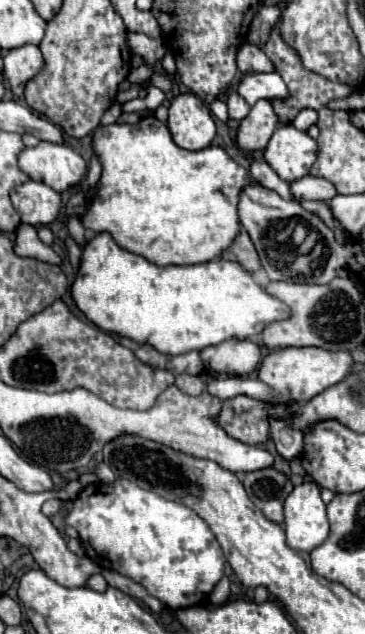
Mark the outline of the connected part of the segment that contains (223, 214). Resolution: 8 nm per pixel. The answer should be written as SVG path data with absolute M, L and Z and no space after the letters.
M146 117L146 119L142 119L142 121L134 123L134 125L114 123L114 125L108 125L108 127L98 127L94 131L94 137L92 137L92 151L94 151L94 155L98 157L98 161L102 165L102 175L100 175L100 181L96 183L94 199L90 199L88 211L82 215L82 225L86 229L92 229L94 233L108 231L122 249L126 249L130 253L136 253L136 255L142 255L144 259L148 259L154 265L194 265L194 263L204 263L204 261L212 261L212 259L220 257L220 253L224 249L228 249L228 245L234 241L236 233L240 231L236 201L238 201L240 189L244 185L248 185L250 179L248 179L248 171L244 167L240 167L234 159L230 159L224 149L220 149L220 147L206 147L206 149L200 149L200 151L180 149L172 141L172 135L170 135L170 131L168 131L168 127L164 123L160 123L156 117Z

